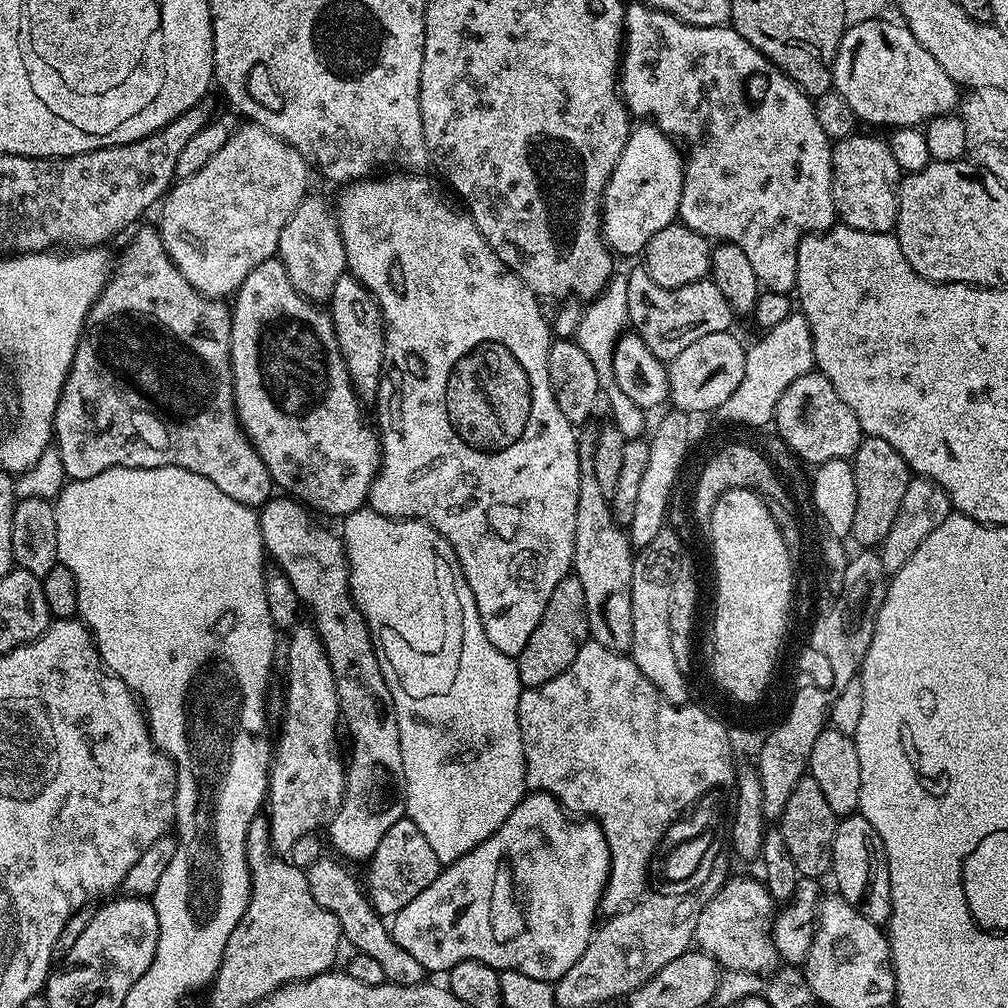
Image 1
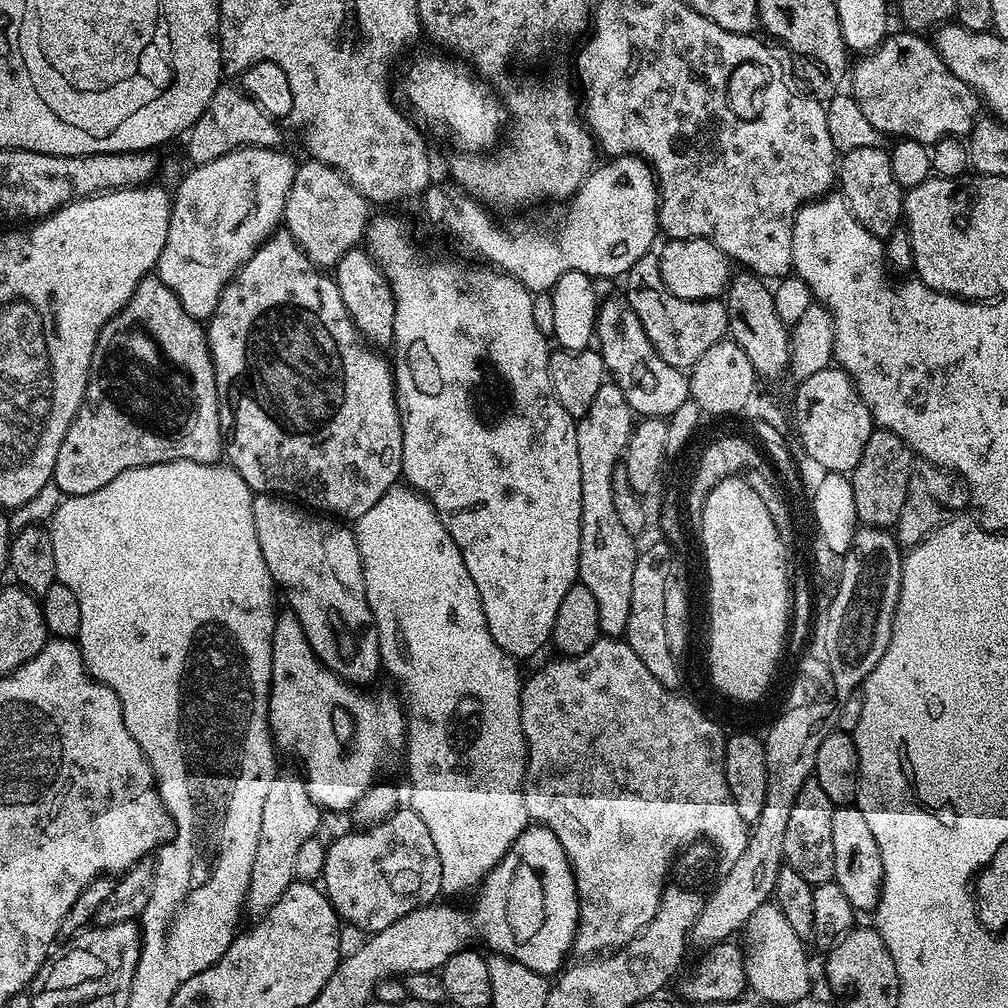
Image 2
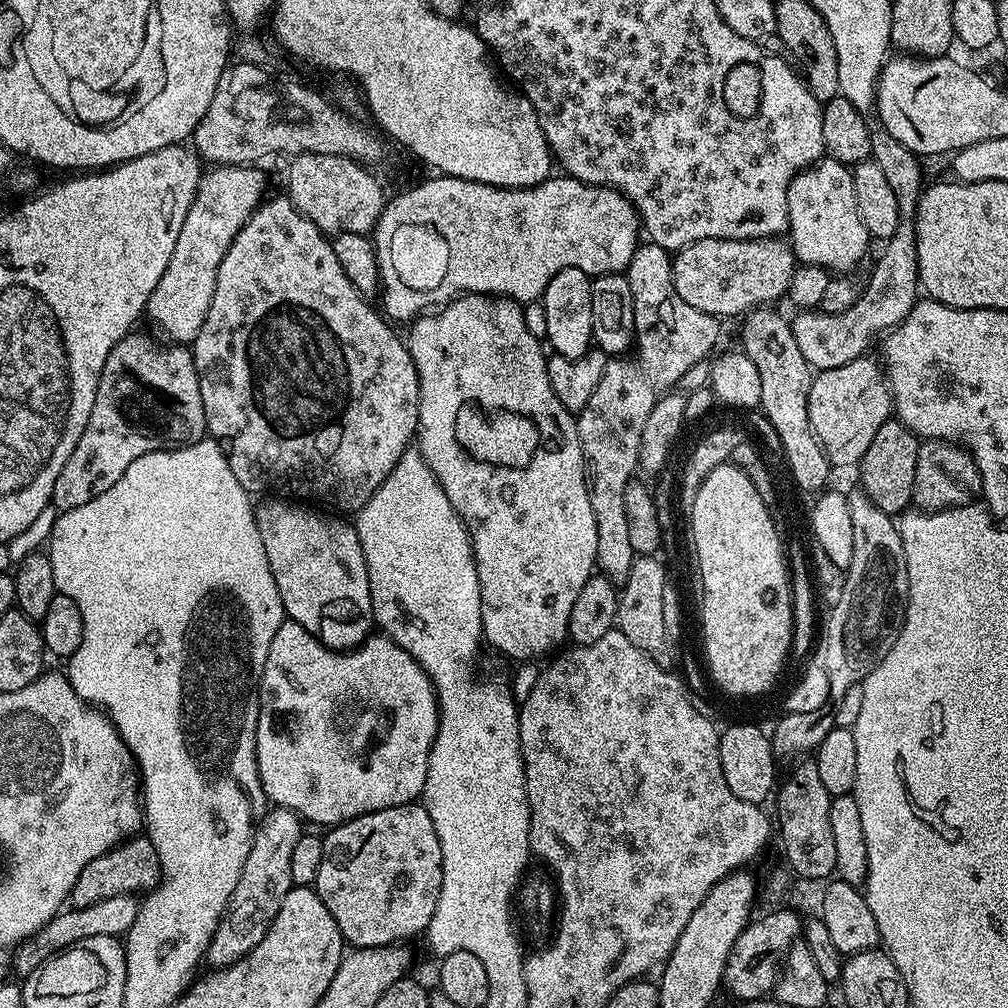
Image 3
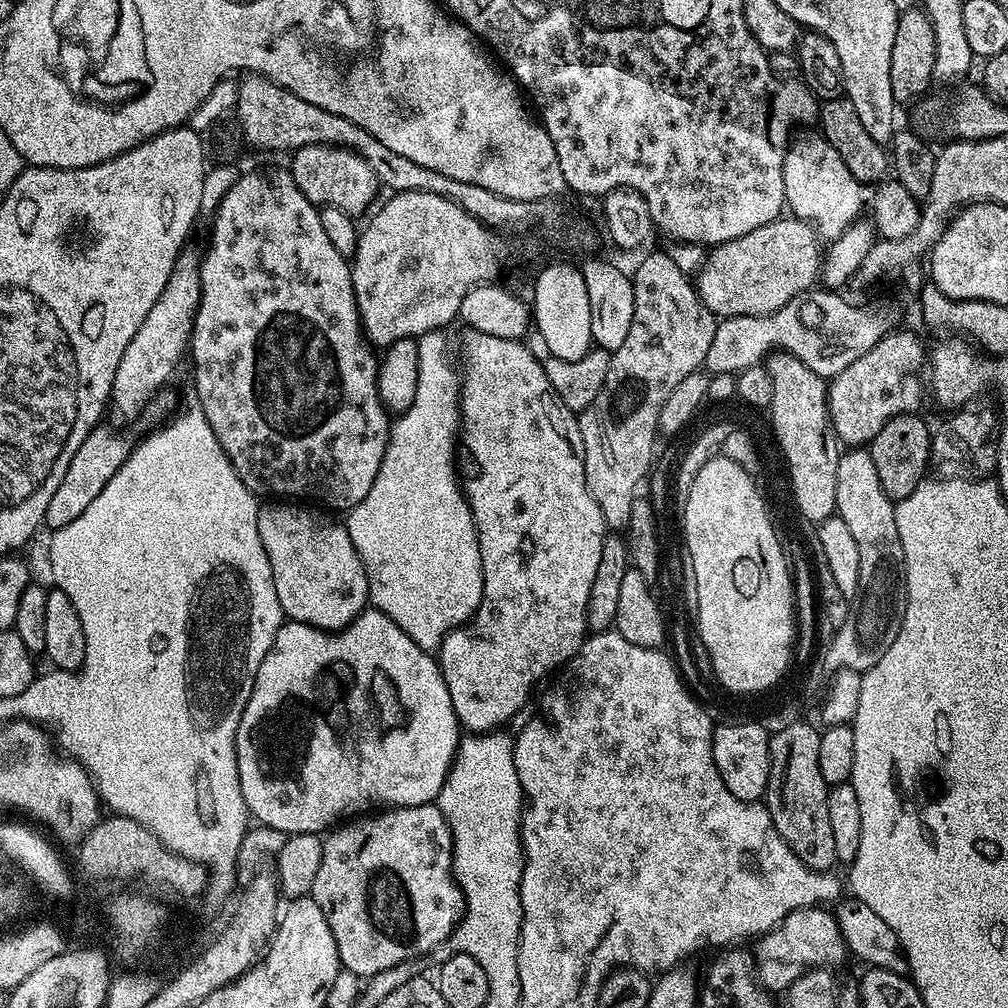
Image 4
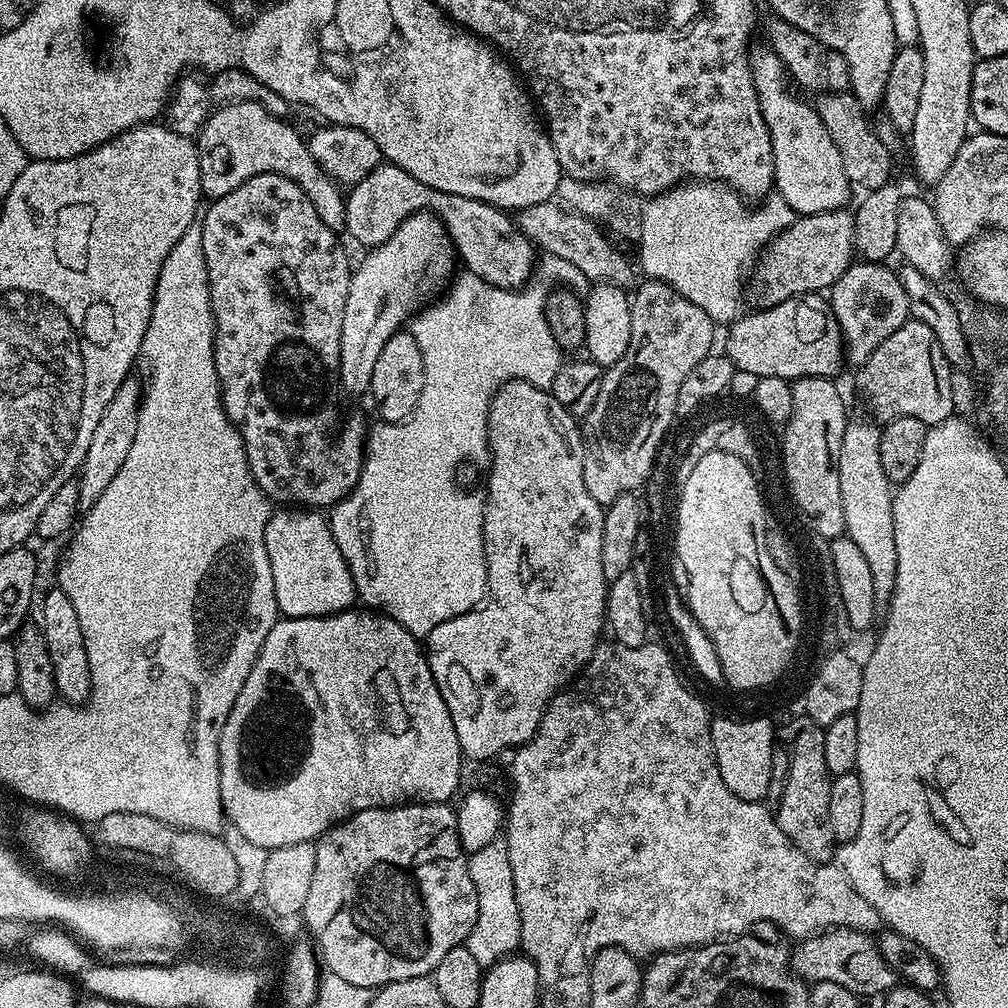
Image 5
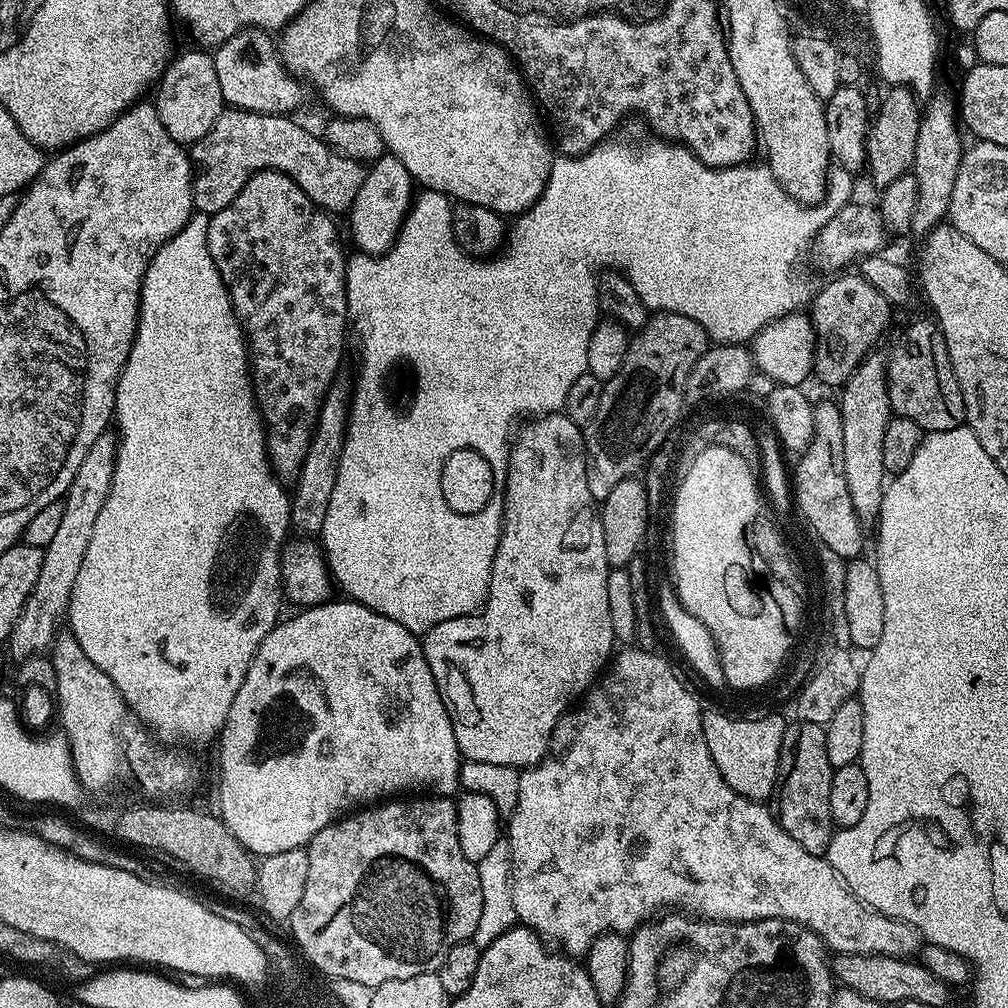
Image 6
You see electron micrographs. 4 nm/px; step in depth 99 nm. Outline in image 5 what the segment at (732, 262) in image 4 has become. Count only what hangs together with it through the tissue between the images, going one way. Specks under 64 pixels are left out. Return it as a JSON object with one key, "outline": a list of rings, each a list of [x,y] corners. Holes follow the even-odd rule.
{"outline":[[[851,211],[819,212],[793,219],[760,253],[746,284],[747,295],[756,299],[757,309],[768,309],[791,296],[823,293],[854,263],[855,246],[856,217]]]}

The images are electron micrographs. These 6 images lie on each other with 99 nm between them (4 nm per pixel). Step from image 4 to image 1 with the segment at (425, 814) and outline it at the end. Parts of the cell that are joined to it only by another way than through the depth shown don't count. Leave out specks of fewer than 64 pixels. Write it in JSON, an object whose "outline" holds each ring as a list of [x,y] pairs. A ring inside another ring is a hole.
{"outline":[[[407,818],[394,822],[390,830],[378,842],[378,850],[367,861],[368,884],[366,893],[371,904],[385,918],[391,918],[401,912],[406,902],[414,902],[422,890],[434,882],[436,875],[442,871],[440,859],[430,850],[430,842],[426,842],[426,834],[414,826],[414,822]]]}

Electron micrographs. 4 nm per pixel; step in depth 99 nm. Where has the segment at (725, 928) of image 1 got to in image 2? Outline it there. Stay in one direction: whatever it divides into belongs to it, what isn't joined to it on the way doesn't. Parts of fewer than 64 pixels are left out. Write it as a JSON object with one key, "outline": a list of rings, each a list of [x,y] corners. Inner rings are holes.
{"outline":[[[769,902],[758,906],[754,914],[748,919],[746,933],[748,932],[748,948],[746,944],[746,955],[744,957],[744,969],[748,979],[748,988],[753,992],[765,1005],[779,1004],[785,1006],[788,1003],[797,1002],[800,998],[806,998],[813,991],[812,988],[812,968],[808,965],[808,952],[805,941],[794,932],[793,927],[786,920],[786,915],[775,902]]]}

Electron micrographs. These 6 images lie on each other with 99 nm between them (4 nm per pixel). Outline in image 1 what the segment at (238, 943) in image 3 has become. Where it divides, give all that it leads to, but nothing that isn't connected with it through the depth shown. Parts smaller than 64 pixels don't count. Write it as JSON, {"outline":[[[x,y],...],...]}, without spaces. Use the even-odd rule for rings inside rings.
{"outline":[[[297,623],[296,627],[291,629],[289,636],[292,637],[288,640],[288,701],[284,704],[288,713],[284,716],[284,725],[280,728],[280,740],[278,736],[278,743],[274,748],[272,767],[268,773],[268,795],[266,797],[266,819],[270,826],[270,838],[272,839],[273,849],[280,854],[291,853],[294,842],[298,842],[298,838],[317,830],[327,829],[329,822],[334,818],[334,814],[338,814],[338,810],[344,801],[344,781],[346,779],[346,760],[345,757],[344,760],[340,757],[340,740],[336,737],[336,727],[338,729],[341,727],[342,717],[340,703],[338,702],[338,690],[334,686],[334,670],[330,668],[330,658],[326,658],[326,650],[311,623]]]}

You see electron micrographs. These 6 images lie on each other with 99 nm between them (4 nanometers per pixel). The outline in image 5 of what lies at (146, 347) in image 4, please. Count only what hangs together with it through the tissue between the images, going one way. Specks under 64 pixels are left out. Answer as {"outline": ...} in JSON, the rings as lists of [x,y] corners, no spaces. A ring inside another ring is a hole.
{"outline":[[[129,378],[118,386],[118,394],[110,398],[110,406],[102,410],[102,418],[94,429],[94,438],[90,438],[90,446],[86,450],[86,458],[78,469],[78,498],[81,509],[87,510],[106,494],[106,486],[118,478],[118,470],[122,470],[122,462],[126,462],[126,454],[130,454],[130,446],[134,446],[134,434],[138,434],[138,414],[142,399],[142,384]]]}

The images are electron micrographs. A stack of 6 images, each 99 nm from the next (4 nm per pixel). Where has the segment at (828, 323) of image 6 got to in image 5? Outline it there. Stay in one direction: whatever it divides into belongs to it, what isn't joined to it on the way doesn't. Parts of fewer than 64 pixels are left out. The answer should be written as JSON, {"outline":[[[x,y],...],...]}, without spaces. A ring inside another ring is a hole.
{"outline":[[[879,261],[854,262],[839,276],[838,282],[829,291],[828,301],[842,332],[844,358],[854,368],[863,365],[874,350],[910,318],[909,298],[903,282],[899,273],[888,266]]]}

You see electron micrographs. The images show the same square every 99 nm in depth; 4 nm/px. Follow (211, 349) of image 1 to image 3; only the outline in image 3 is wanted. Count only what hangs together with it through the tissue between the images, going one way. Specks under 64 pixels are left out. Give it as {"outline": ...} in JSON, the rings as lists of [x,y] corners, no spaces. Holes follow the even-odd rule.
{"outline":[[[133,330],[116,343],[114,350],[110,350],[110,358],[106,358],[106,366],[102,366],[102,374],[98,378],[94,410],[90,410],[82,438],[78,438],[78,446],[74,446],[70,458],[66,458],[66,466],[62,466],[62,474],[58,474],[58,482],[54,482],[51,507],[57,513],[86,506],[90,498],[110,490],[110,486],[126,474],[130,462],[139,456],[151,452],[170,452],[205,439],[206,414],[202,410],[202,390],[198,386],[194,358],[187,347],[168,347],[172,348],[163,348],[150,337],[143,336],[140,330]]]}

